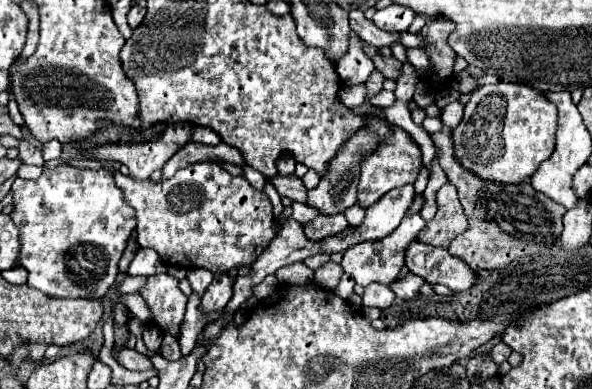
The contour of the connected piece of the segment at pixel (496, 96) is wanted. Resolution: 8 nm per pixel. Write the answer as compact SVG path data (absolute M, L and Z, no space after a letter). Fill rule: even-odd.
M499 82L491 86L481 86L465 106L465 116L459 126L453 130L453 146L457 162L469 170L471 174L501 184L519 184L535 174L539 164L553 154L555 146L555 124L557 124L557 108L549 102L543 92L533 90L525 84L509 84Z

